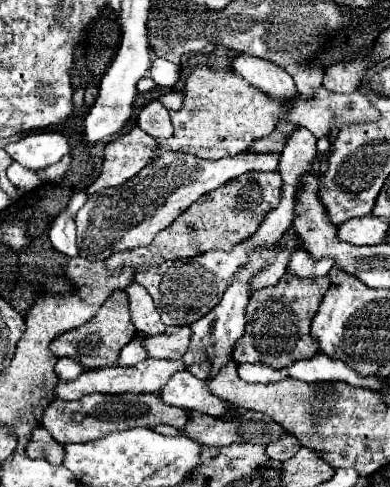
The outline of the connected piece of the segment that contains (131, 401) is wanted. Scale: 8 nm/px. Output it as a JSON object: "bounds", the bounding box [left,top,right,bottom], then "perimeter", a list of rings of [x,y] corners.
{"bounds":[41,393,189,445],"perimeter":[[[123,393],[123,395],[87,395],[79,401],[63,401],[55,399],[43,413],[41,425],[51,433],[55,441],[61,445],[69,443],[87,443],[99,437],[105,437],[113,431],[125,431],[133,427],[155,427],[159,423],[167,423],[171,427],[183,429],[189,421],[189,411],[171,407],[163,403],[157,395],[137,395],[137,393]]]}

